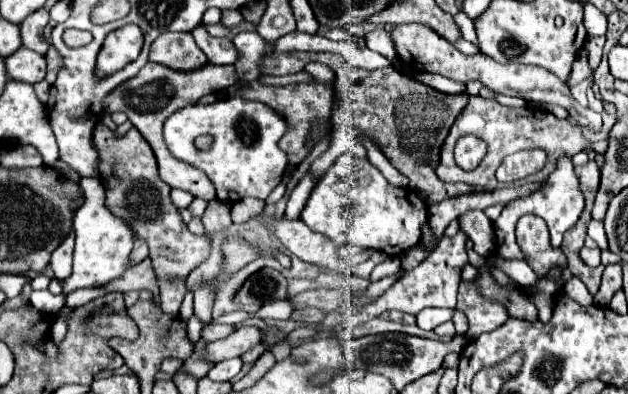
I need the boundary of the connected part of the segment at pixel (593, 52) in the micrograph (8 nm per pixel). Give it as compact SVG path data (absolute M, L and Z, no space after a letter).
M590 37L586 41L586 49L588 49L588 63L592 67L592 71L596 71L596 67L602 61L602 47L606 43L606 37Z

